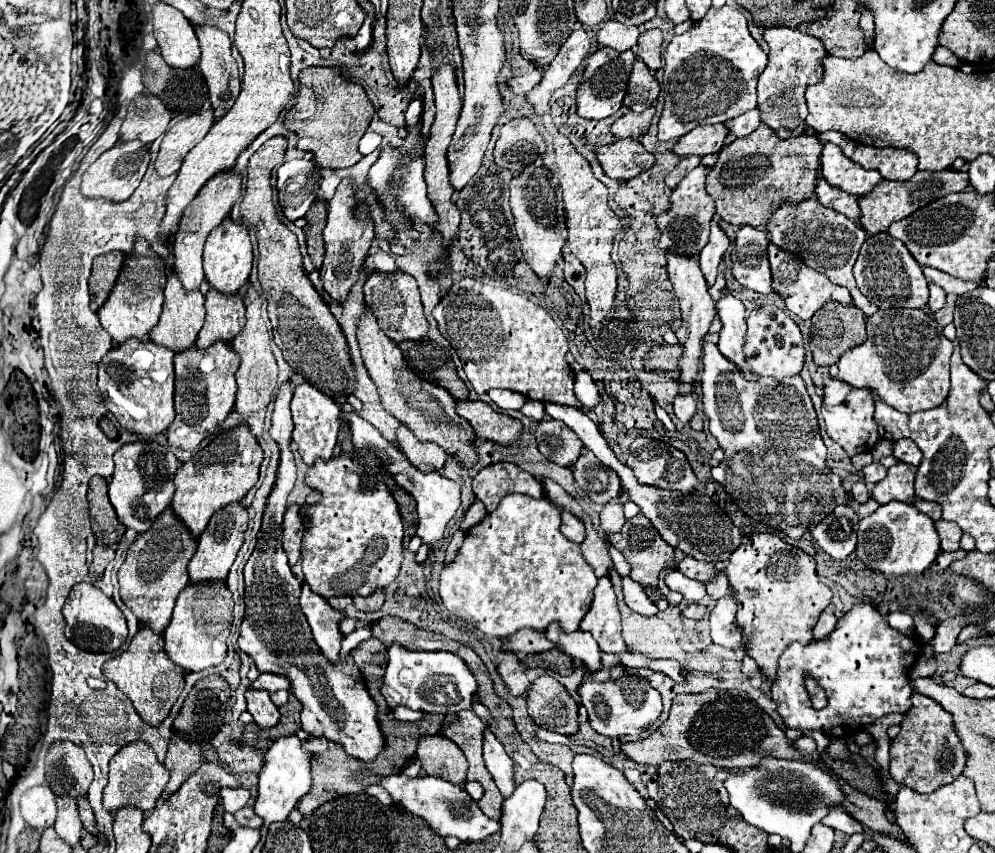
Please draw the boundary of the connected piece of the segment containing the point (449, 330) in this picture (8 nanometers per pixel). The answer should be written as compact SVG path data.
M461 279L433 309L441 335L457 351L463 371L481 395L491 387L509 389L529 399L549 399L581 409L575 395L575 373L565 361L569 343L553 317L531 299L507 289L485 285L477 279Z

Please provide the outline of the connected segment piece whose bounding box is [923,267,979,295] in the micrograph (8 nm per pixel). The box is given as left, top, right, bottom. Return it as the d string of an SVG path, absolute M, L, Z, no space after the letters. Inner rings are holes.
M923 267L923 273L929 281L939 283L947 293L955 293L955 295L965 295L965 293L971 293L973 289L979 287L973 281L963 281L963 279L951 277L951 275L947 275L943 271L937 271L937 269L931 269L931 267Z

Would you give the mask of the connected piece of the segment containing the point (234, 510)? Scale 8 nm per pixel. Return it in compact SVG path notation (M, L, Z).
M233 501L225 507L221 507L217 513L213 513L213 517L209 519L209 525L205 527L205 531L199 535L199 545L195 555L189 561L189 577L191 583L195 581L213 581L213 579L225 579L243 541L245 541L245 529L247 529L247 521L249 521L249 513L245 509L245 505L241 501Z

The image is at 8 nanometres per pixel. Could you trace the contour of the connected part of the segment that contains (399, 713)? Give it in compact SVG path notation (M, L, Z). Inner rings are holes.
M395 707L395 709L393 709L393 715L395 715L399 721L419 721L419 719L423 717L423 713L413 711L413 709L407 709L407 707Z

